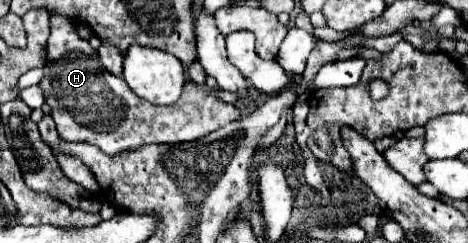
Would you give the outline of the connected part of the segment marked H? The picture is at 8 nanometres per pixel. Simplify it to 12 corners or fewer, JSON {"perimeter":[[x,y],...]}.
{"perimeter":[[50,16],[44,92],[62,140],[116,156],[240,116],[192,88],[150,106]]}

